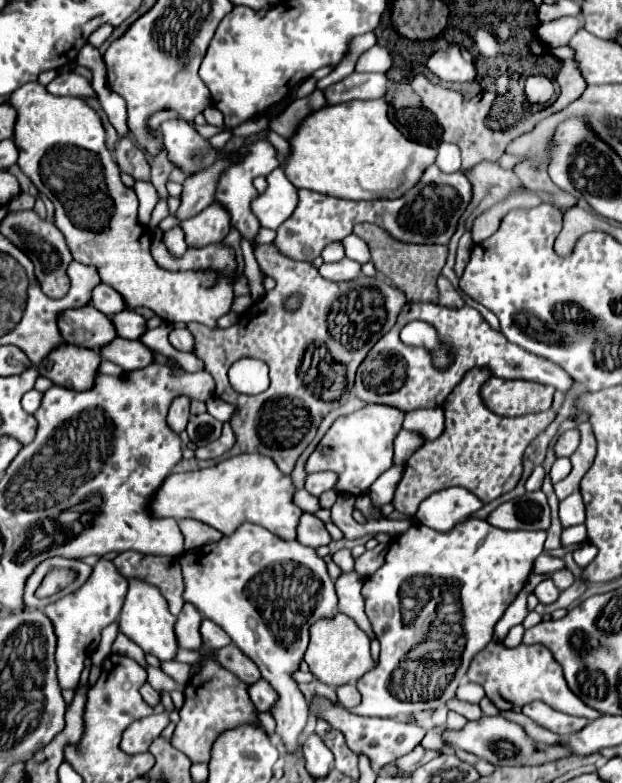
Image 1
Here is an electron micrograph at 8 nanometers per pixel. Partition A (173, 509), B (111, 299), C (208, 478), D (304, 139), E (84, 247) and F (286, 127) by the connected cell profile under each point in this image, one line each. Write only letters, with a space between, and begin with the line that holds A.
A C
B
D
E
F

